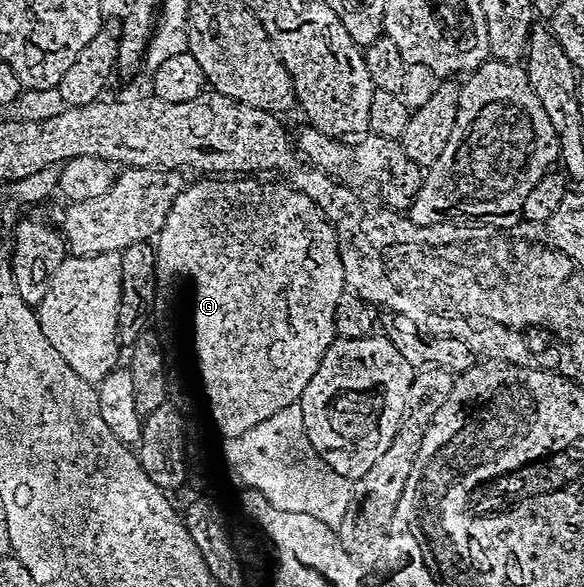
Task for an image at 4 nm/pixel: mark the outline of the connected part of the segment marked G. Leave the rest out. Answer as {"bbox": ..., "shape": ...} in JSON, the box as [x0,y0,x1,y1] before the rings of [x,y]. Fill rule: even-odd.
{"bbox":[154,179,345,438],"shape":[[[199,179],[196,185],[188,184],[182,192],[179,193],[177,199],[173,201],[173,207],[169,209],[169,215],[165,219],[165,227],[161,227],[159,236],[154,242],[155,247],[155,266],[157,267],[157,295],[155,296],[154,312],[163,316],[163,333],[162,336],[167,336],[166,344],[169,346],[170,356],[173,358],[173,369],[183,376],[183,393],[191,401],[196,401],[197,404],[203,405],[207,401],[207,413],[211,416],[211,421],[217,428],[223,432],[224,438],[236,437],[245,431],[249,431],[253,427],[257,427],[259,423],[265,419],[269,419],[273,415],[277,415],[279,411],[296,404],[299,397],[305,391],[305,387],[309,387],[309,381],[313,379],[313,375],[317,371],[323,356],[325,355],[331,342],[336,340],[337,334],[335,331],[335,316],[337,315],[338,304],[341,303],[345,292],[343,284],[343,268],[341,267],[341,255],[339,254],[339,241],[335,237],[335,228],[331,222],[327,220],[324,213],[317,207],[317,203],[313,203],[313,199],[309,199],[309,195],[305,195],[301,190],[287,185],[258,185],[258,180],[255,179]]]}

